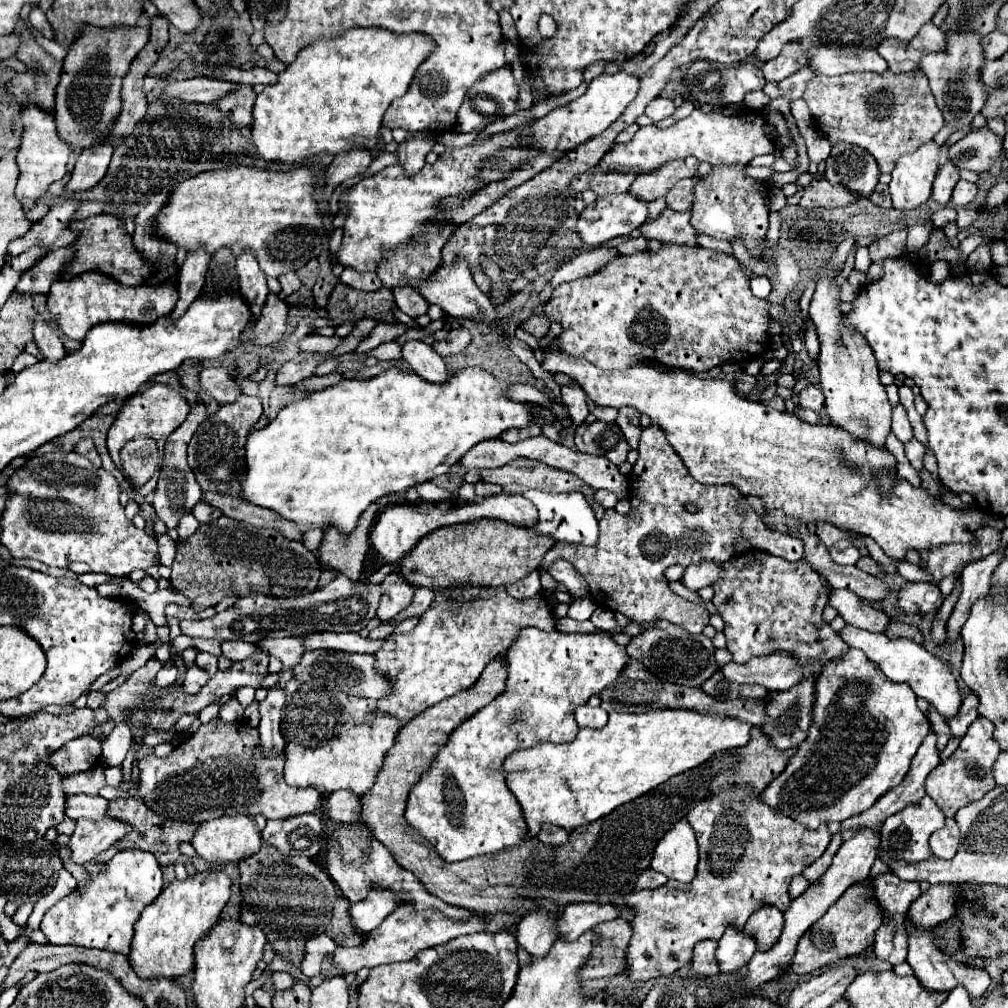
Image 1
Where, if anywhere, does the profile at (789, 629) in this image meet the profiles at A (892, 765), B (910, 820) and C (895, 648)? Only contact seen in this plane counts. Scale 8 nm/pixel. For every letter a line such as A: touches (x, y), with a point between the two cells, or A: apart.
A: touches (838, 656)
B: apart
C: touches (842, 639)

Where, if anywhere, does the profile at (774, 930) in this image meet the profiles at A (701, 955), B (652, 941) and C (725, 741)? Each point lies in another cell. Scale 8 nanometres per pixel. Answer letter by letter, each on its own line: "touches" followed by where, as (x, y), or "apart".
A: apart
B: touches (759, 907)
C: apart

